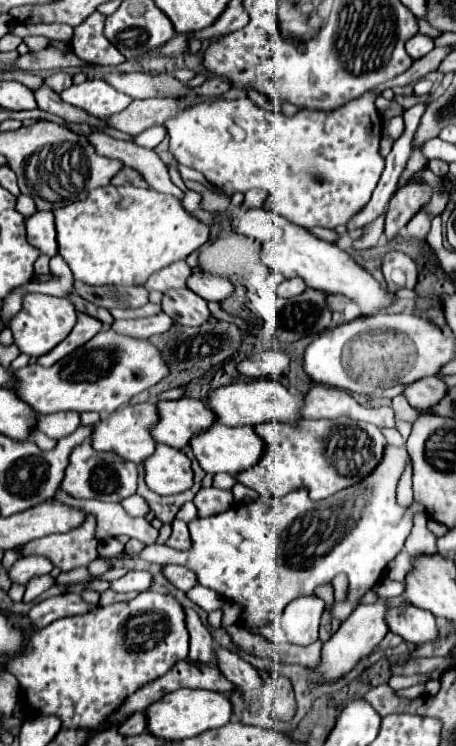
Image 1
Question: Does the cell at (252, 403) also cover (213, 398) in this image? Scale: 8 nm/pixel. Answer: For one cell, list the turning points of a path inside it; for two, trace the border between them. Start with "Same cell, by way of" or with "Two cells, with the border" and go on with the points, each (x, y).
Same cell, by way of (234, 396)

